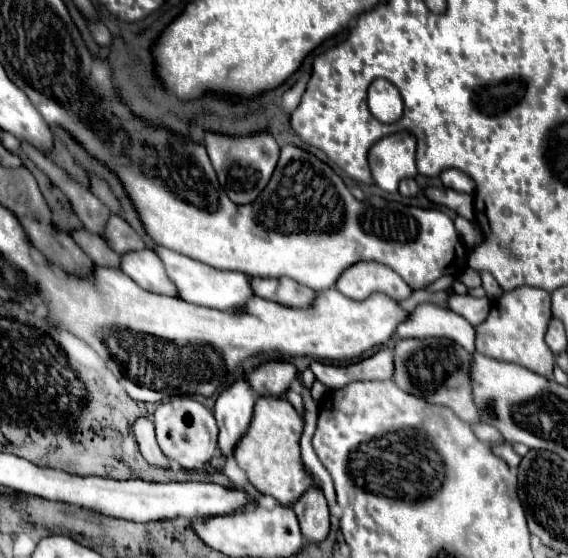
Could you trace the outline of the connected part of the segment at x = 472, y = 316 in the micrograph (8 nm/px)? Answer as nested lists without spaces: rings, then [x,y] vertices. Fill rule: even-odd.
[[[449,295],[449,307],[465,317],[473,327],[479,327],[491,311],[491,301],[487,297],[477,299],[471,295]]]

